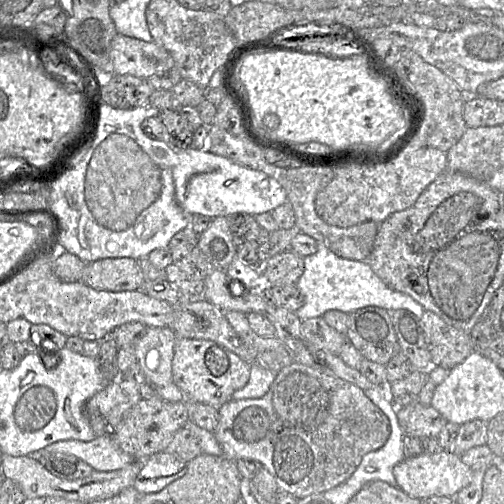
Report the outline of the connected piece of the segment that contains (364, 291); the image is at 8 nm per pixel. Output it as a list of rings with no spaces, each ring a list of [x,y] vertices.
[[[318,244],[316,253],[303,258],[304,272],[296,285],[304,297],[304,304],[295,312],[301,320],[322,317],[329,310],[350,314],[369,306],[386,310],[406,309],[420,318],[425,312],[423,306],[412,297],[387,286],[374,273],[368,261],[344,259],[324,244]]]

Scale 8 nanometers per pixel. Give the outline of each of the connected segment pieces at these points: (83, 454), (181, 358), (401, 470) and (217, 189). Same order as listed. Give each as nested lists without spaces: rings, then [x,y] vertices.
[[[96,436],[91,441],[61,440],[44,447],[43,451],[72,454],[102,472],[119,470],[135,461],[118,447],[113,436]]]
[[[178,338],[172,360],[172,381],[183,392],[188,402],[199,402],[220,408],[232,399],[235,391],[243,388],[250,377],[251,364],[245,362],[226,347],[210,340]]]
[[[447,450],[404,459],[393,469],[397,486],[410,497],[420,500],[433,496],[454,498],[461,489],[469,485],[472,474],[473,469],[462,462],[460,455]]]
[[[192,147],[178,150],[178,163],[173,167],[172,175],[176,201],[190,215],[211,218],[240,214],[256,216],[272,212],[287,202],[287,194],[282,185],[264,172]]]

